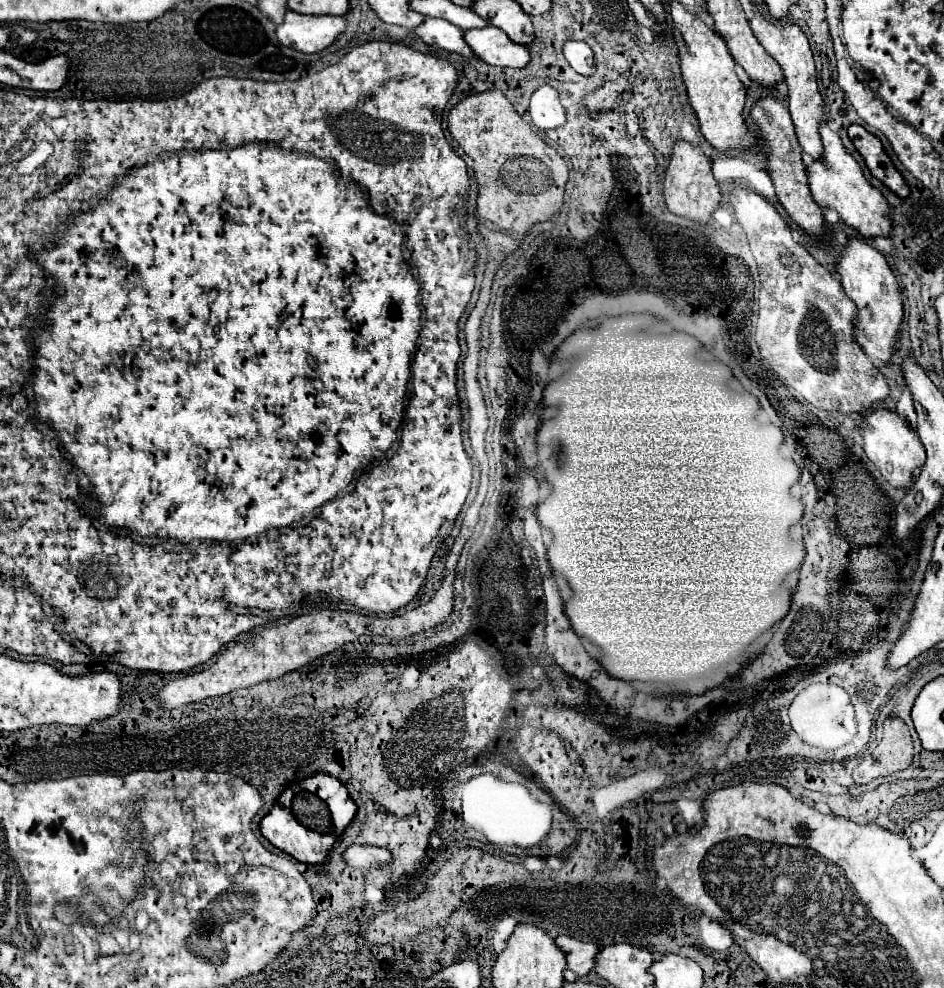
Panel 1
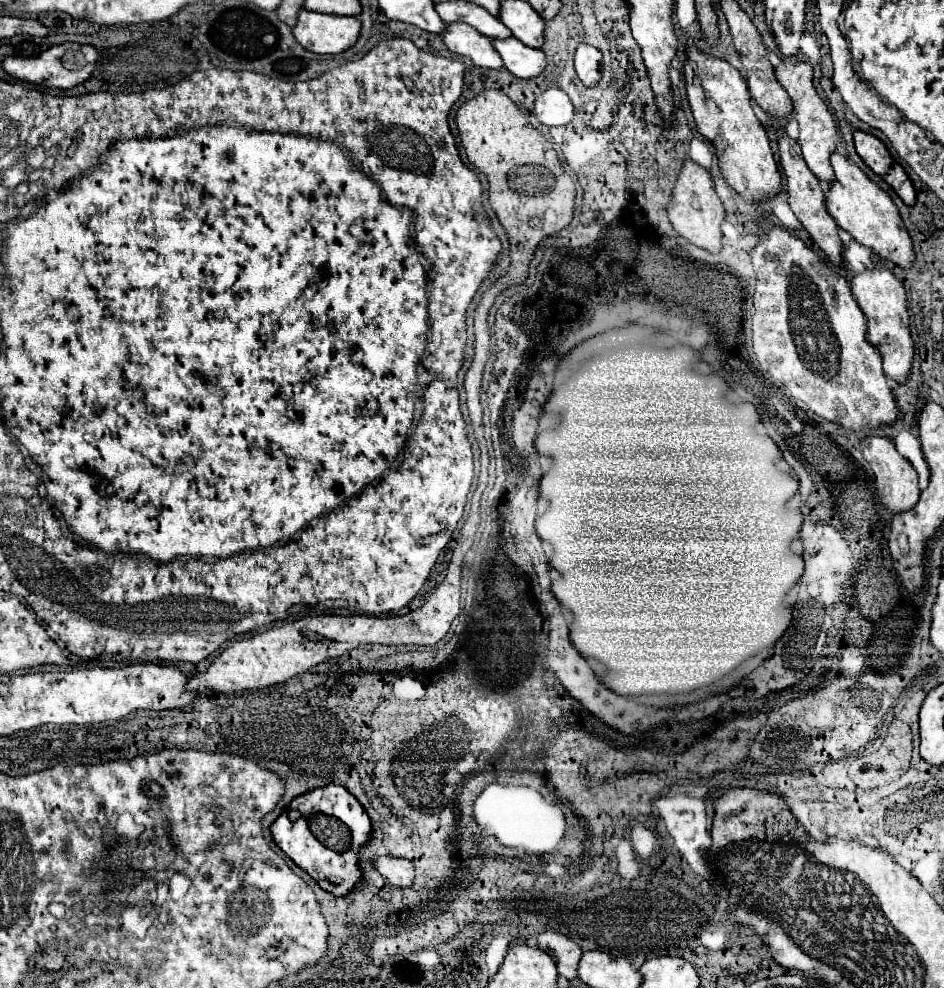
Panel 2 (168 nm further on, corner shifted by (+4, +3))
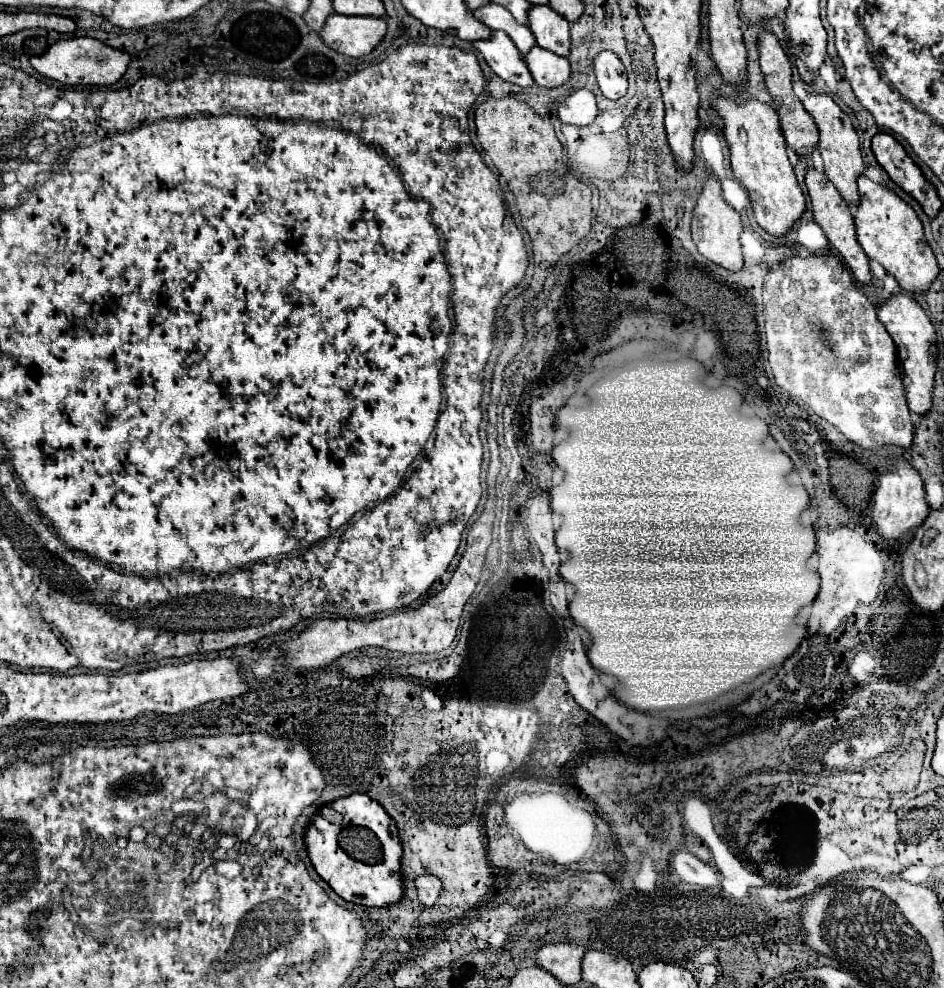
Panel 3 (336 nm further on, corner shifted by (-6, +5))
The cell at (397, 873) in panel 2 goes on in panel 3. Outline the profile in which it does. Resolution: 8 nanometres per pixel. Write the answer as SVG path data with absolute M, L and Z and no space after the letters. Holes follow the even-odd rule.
M419 874L419 876L415 876L415 886L417 886L417 896L419 896L421 904L433 906L439 896L441 882L433 874Z

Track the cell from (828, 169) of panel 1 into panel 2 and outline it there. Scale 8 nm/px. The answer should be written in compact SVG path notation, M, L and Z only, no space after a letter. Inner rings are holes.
M839 152L831 154L831 166L835 170L835 182L827 192L827 210L837 220L839 228L849 232L855 242L867 246L879 258L885 258L901 268L911 268L915 262L913 242L899 216L897 206L873 180L869 180L853 162Z

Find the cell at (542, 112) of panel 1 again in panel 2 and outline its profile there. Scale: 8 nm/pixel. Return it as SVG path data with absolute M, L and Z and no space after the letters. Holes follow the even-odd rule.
M549 88L537 98L535 116L545 126L563 126L573 120L575 106L561 88Z

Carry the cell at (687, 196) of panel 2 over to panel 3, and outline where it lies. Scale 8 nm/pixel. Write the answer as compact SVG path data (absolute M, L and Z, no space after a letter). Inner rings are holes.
M707 176L703 182L703 190L697 198L695 210L693 210L693 222L691 222L691 234L693 242L697 244L697 250L711 262L729 268L729 270L739 270L743 266L743 256L741 256L741 244L739 244L739 232L743 230L741 216L735 208L731 208L721 192L721 184L715 176Z

